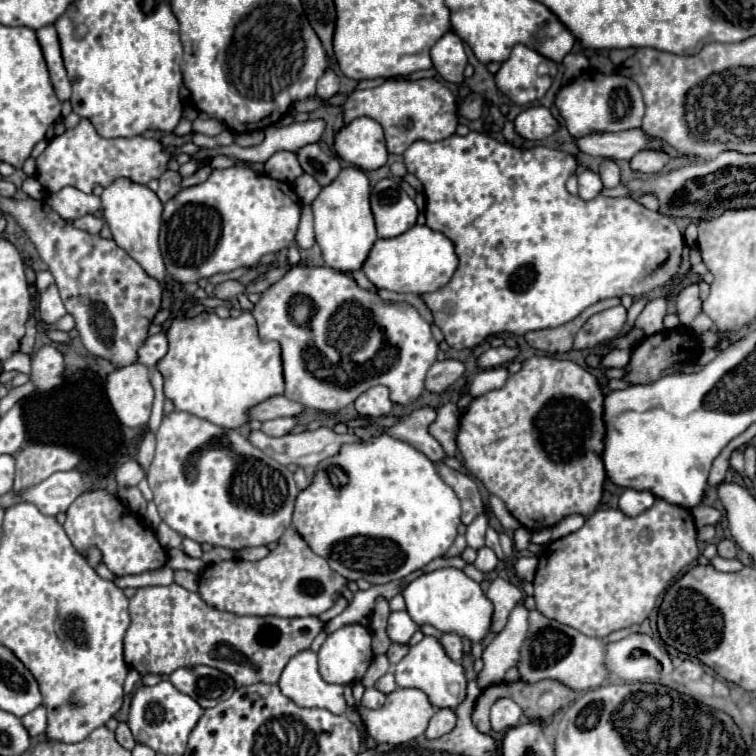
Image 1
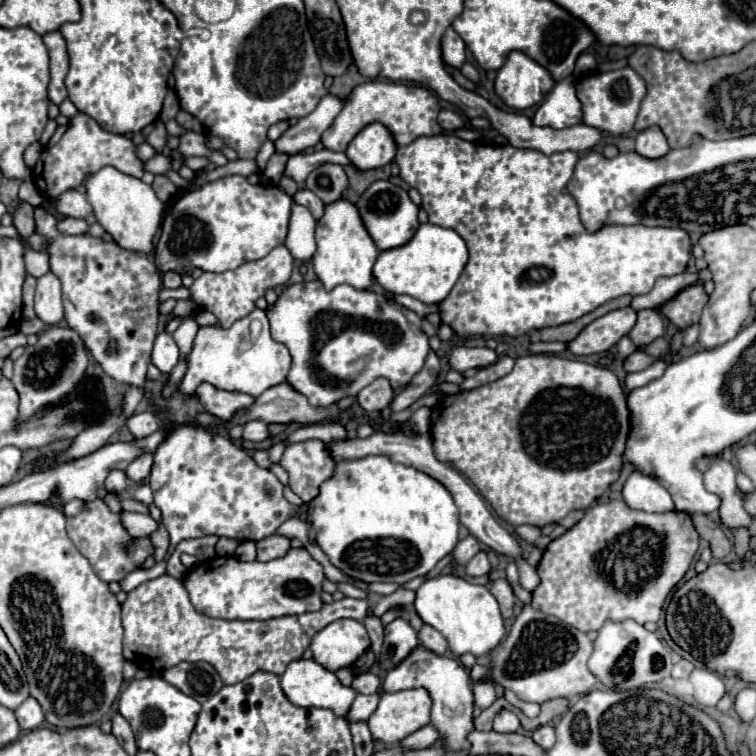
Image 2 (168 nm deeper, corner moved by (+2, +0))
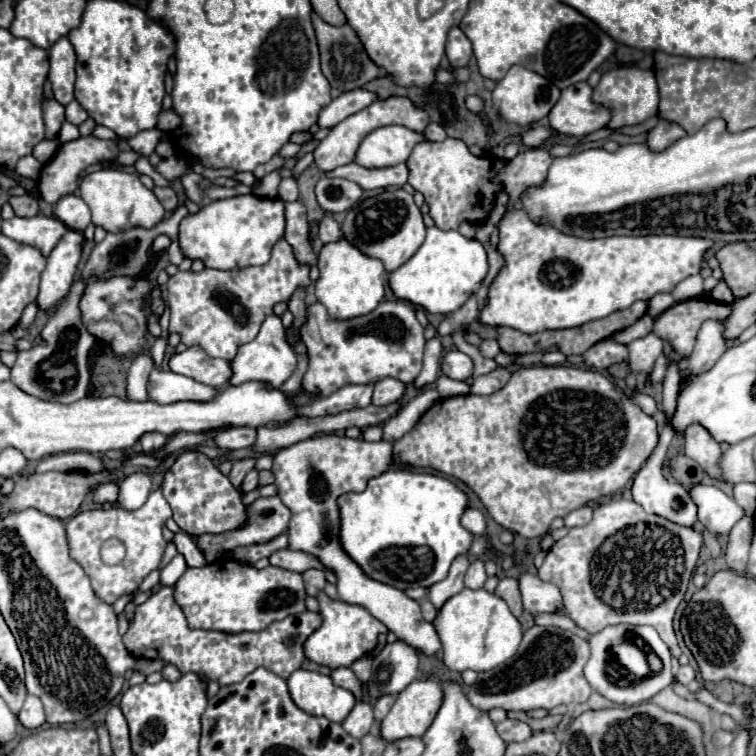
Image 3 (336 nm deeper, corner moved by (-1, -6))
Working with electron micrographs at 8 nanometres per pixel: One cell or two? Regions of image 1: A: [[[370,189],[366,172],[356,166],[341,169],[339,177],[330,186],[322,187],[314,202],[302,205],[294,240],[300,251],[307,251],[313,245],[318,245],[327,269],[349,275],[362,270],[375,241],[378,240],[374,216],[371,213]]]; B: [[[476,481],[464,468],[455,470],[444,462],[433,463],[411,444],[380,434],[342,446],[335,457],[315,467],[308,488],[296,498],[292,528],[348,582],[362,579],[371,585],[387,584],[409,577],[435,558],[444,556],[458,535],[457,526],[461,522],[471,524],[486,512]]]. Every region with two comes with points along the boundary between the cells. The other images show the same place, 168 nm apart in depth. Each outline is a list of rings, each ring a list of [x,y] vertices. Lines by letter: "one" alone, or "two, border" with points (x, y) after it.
A: two, border (310, 205), (313, 225), (316, 244)
B: two, border (434, 463), (436, 473), (452, 489), (460, 502), (461, 512), (459, 519), (461, 521)

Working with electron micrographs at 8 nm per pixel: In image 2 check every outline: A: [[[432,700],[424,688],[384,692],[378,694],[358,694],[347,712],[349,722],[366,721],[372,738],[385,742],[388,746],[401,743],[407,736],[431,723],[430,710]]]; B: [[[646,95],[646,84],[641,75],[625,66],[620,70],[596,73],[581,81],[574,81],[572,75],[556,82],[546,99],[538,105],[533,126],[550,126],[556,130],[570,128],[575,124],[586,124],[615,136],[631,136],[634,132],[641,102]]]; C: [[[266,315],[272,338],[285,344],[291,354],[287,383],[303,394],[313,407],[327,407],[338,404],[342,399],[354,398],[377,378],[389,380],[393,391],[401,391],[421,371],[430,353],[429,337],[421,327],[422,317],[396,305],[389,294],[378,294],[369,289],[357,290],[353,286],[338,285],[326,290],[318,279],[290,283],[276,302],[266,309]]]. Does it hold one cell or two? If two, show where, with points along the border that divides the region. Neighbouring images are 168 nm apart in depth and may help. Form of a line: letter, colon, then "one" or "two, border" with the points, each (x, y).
A: two, border (380, 693), (377, 707), (366, 721)
B: two, border (575, 82), (575, 95), (580, 103), (582, 122)
C: one

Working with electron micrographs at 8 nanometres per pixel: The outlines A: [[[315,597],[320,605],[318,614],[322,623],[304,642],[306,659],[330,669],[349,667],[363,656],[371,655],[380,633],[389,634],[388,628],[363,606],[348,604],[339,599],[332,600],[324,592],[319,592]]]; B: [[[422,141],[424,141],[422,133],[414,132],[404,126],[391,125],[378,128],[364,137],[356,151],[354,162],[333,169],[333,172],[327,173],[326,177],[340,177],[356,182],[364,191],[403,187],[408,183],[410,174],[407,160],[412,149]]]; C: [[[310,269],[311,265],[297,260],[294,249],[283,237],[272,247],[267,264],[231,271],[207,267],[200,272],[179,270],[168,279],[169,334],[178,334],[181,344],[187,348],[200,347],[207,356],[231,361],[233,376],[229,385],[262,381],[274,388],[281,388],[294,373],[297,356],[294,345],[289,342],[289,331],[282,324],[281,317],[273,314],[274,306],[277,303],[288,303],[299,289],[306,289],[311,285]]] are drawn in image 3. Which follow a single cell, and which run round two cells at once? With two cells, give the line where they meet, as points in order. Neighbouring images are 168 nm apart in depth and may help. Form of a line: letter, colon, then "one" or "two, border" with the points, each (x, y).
A: one
B: two, border (354, 162), (368, 168), (387, 167), (402, 161), (406, 162)
C: two, border (272, 314), (268, 315), (260, 324), (255, 337), (237, 349), (231, 361)

